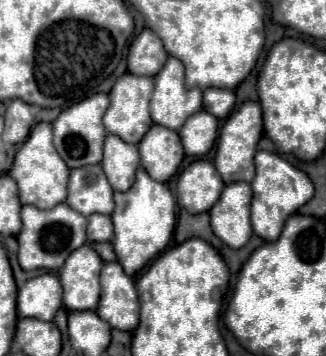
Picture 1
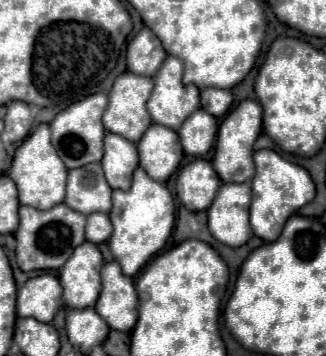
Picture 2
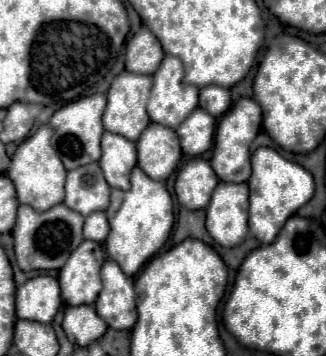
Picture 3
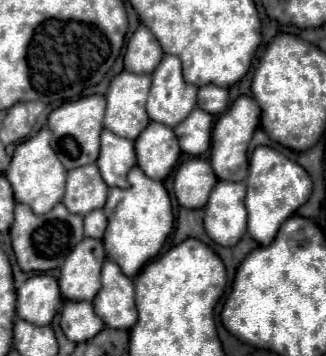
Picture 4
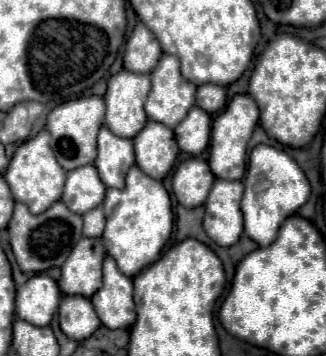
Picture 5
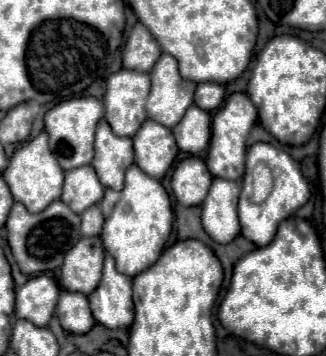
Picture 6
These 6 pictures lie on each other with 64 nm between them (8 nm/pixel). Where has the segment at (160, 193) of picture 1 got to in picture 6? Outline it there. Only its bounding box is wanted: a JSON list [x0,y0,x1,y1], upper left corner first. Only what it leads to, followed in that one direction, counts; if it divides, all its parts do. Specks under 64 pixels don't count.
[100,164,174,276]

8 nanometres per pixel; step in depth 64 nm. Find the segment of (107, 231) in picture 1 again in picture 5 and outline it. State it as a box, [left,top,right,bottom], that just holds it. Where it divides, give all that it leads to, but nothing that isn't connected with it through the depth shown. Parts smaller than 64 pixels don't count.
[84,208,104,236]

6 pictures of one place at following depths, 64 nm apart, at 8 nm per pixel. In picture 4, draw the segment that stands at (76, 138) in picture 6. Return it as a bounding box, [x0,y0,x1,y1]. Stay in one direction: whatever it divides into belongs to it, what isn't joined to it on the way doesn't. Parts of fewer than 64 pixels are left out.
[48,96,104,170]

